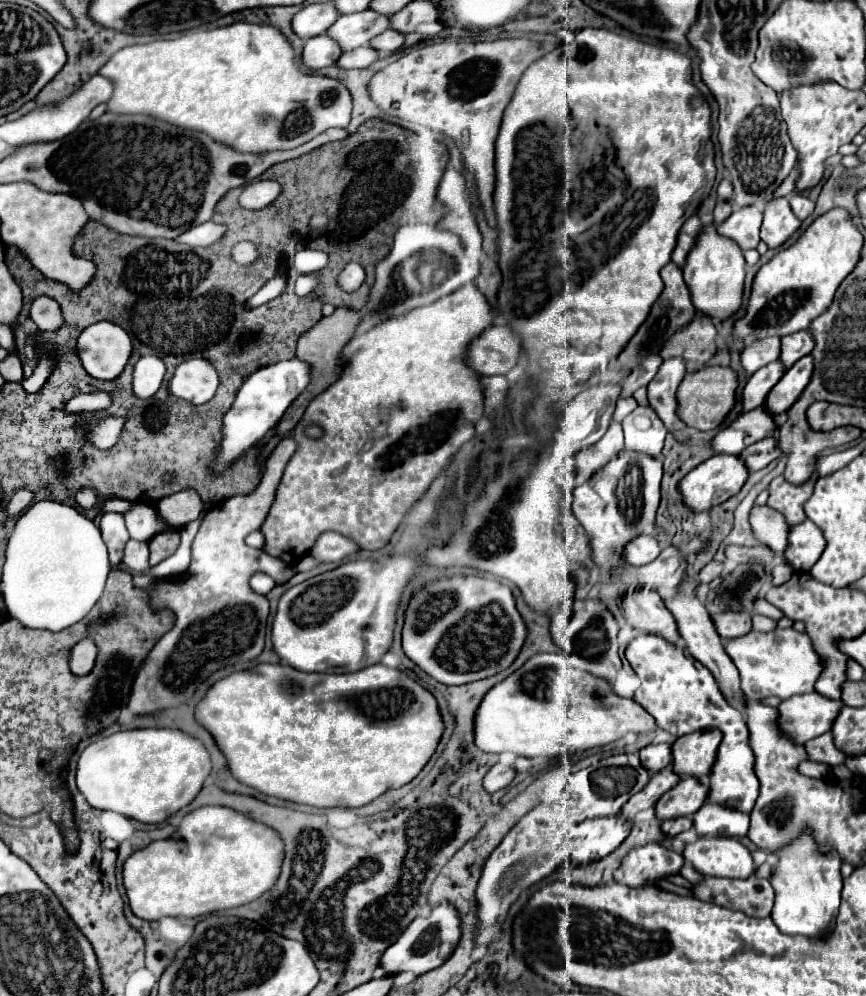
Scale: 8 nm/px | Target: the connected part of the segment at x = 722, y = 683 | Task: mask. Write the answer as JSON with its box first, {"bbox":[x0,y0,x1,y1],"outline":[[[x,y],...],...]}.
{"bbox":[668,576,746,708],"outline":[[[686,576],[678,588],[678,594],[668,602],[668,610],[672,612],[674,620],[676,620],[676,626],[678,626],[678,632],[688,648],[688,654],[692,658],[696,658],[698,662],[702,662],[710,672],[712,676],[716,678],[718,682],[718,688],[720,692],[724,694],[724,698],[738,706],[738,708],[744,708],[746,706],[746,696],[744,692],[740,692],[740,672],[736,672],[736,664],[732,664],[732,658],[724,652],[724,646],[722,646],[722,638],[720,634],[716,632],[714,624],[712,624],[712,618],[710,614],[706,612],[706,608],[698,602],[696,598],[696,584],[698,584],[698,578],[696,576]]]}

